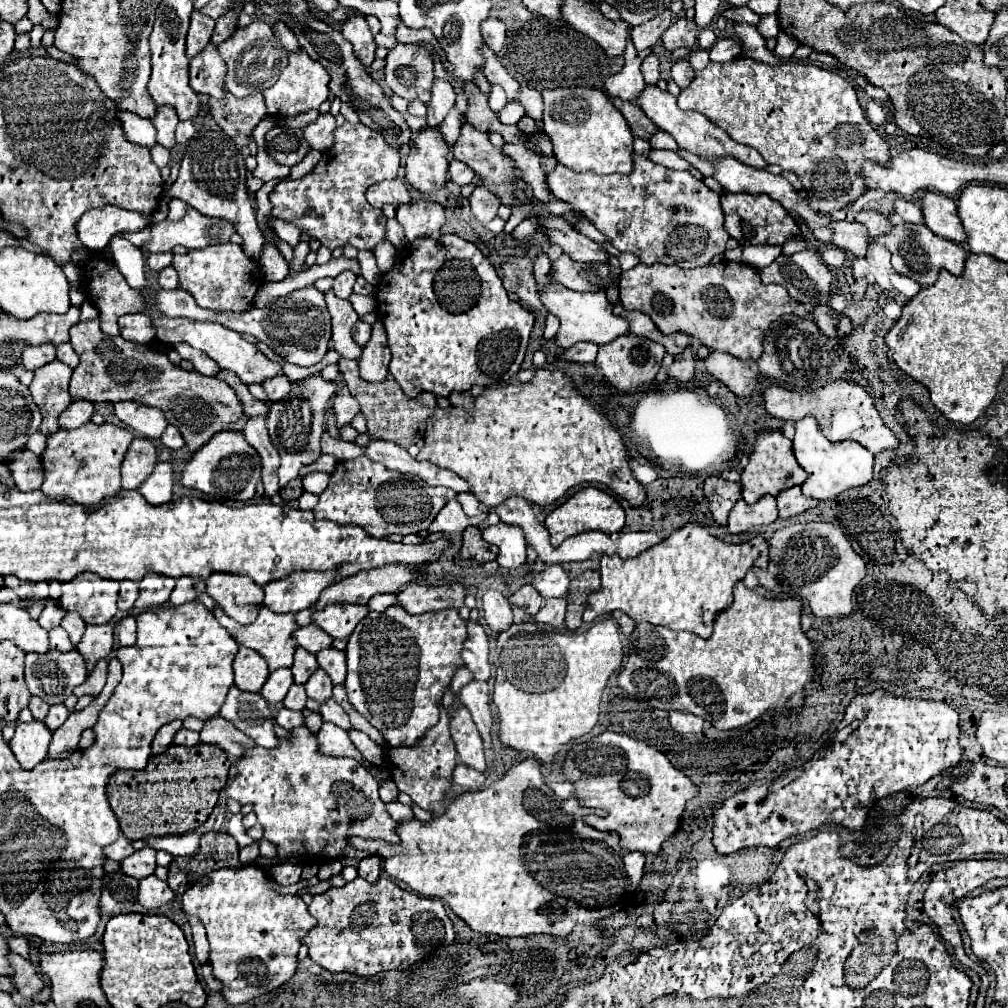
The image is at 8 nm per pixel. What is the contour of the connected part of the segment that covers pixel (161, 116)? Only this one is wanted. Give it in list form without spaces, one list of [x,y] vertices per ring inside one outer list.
[[[158,107],[158,113],[156,113],[156,119],[152,119],[152,125],[158,131],[158,137],[156,137],[158,145],[164,145],[166,149],[176,145],[174,131],[176,131],[178,119],[176,119],[176,111],[172,111],[172,107]]]

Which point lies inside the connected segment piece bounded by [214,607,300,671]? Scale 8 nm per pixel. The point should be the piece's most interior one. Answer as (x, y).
(271, 635)

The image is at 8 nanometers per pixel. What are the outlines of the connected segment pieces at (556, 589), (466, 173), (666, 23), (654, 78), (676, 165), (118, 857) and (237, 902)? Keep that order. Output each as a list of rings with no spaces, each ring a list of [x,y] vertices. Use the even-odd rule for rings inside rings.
[[[548,565],[542,573],[538,573],[538,575],[534,577],[532,587],[534,587],[544,599],[552,599],[552,597],[566,599],[568,589],[570,589],[570,579],[568,579],[566,571],[562,569],[562,565]]]
[[[456,159],[450,163],[448,173],[450,173],[450,181],[454,181],[456,185],[468,185],[468,183],[472,183],[472,179],[476,177],[476,173],[474,173],[468,165],[458,163]]]
[[[666,9],[666,11],[664,11],[662,15],[658,15],[656,19],[650,19],[648,23],[634,27],[632,33],[630,33],[630,37],[632,37],[632,43],[634,43],[636,51],[656,47],[656,45],[662,41],[662,33],[664,33],[670,25],[672,25],[672,13],[670,13],[670,9]]]
[[[648,55],[648,57],[642,61],[642,75],[644,75],[644,79],[646,79],[648,85],[656,85],[656,83],[660,81],[656,55]]]
[[[652,149],[650,151],[650,155],[648,155],[648,159],[652,159],[652,161],[656,161],[656,163],[660,163],[660,165],[664,165],[664,167],[668,167],[668,169],[682,169],[682,171],[690,171],[696,179],[704,179],[704,175],[700,173],[700,171],[696,171],[688,161],[684,161],[678,153],[674,153],[674,151],[664,151],[664,149]]]
[[[120,835],[120,839],[118,839],[116,843],[104,847],[104,851],[106,851],[106,857],[108,857],[108,859],[114,859],[114,861],[120,863],[120,861],[126,859],[128,855],[132,855],[136,849],[132,847],[132,841],[130,841],[130,839],[126,839],[124,835]]]
[[[248,865],[240,869],[218,869],[208,873],[184,893],[182,907],[184,913],[198,915],[206,927],[208,941],[210,941],[212,975],[222,983],[222,997],[230,1005],[248,1003],[254,997],[270,993],[280,985],[288,983],[296,973],[298,949],[302,945],[300,939],[304,933],[308,933],[310,927],[314,927],[314,917],[308,913],[306,903],[300,897],[278,895],[274,891],[274,881],[270,879],[270,875],[256,865]]]

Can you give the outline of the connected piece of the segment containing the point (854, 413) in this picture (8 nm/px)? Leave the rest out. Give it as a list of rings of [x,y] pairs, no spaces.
[[[832,381],[826,387],[810,393],[794,393],[778,385],[770,385],[764,391],[766,399],[766,409],[772,417],[782,419],[782,421],[798,421],[802,417],[812,415],[818,421],[820,431],[830,439],[830,441],[858,441],[862,447],[872,451],[874,455],[886,449],[896,449],[900,441],[894,437],[894,433],[882,423],[882,417],[878,415],[872,397],[856,383],[848,381]]]

